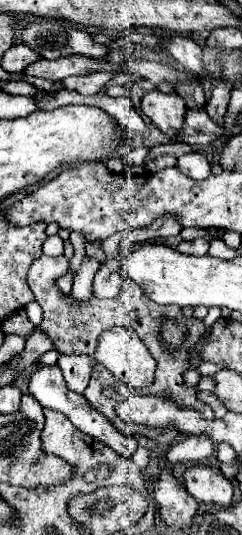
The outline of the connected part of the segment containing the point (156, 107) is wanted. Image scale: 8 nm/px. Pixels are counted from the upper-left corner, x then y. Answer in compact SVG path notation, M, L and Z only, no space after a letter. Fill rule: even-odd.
M152 90L142 98L142 112L170 138L174 138L184 122L186 102L176 94Z

